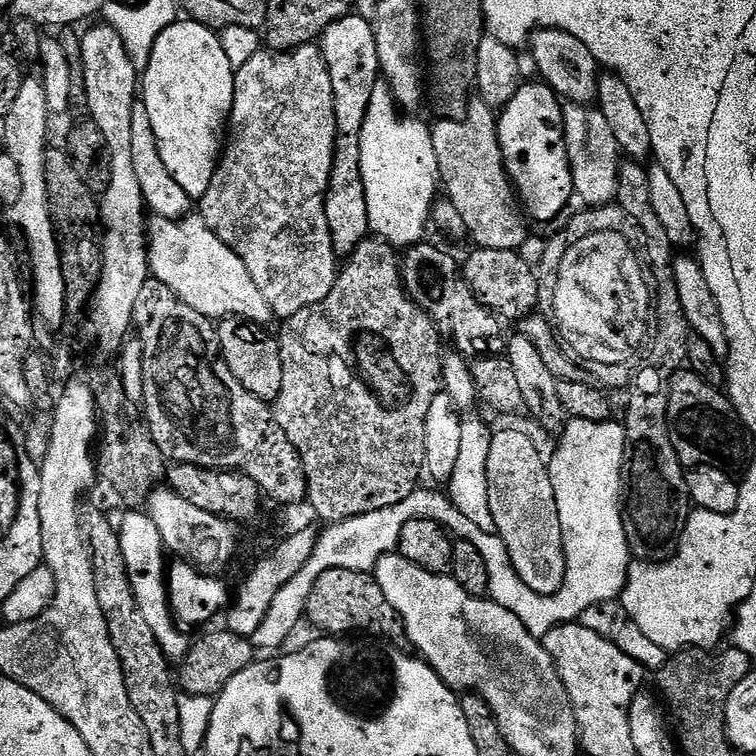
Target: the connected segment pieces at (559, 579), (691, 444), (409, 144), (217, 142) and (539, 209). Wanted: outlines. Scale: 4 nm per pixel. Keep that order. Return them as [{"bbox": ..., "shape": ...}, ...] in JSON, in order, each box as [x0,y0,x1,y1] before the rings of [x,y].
[{"bbox":[486,428,566,595],"shape":[[[508,428],[505,432],[496,432],[490,442],[490,458],[486,462],[486,478],[488,479],[488,497],[490,498],[490,514],[494,514],[494,526],[500,537],[500,543],[508,552],[508,557],[512,563],[512,569],[516,571],[521,578],[521,582],[525,583],[530,589],[542,595],[554,594],[563,584],[566,578],[566,554],[563,552],[563,538],[561,519],[558,518],[558,502],[554,498],[554,486],[550,486],[550,474],[546,463],[546,456],[536,449],[536,444],[524,432],[519,432],[516,428]]]},{"bbox":[668,370,754,470],"shape":[[[690,370],[676,372],[668,384],[668,433],[670,442],[674,442],[674,450],[680,456],[680,463],[688,470],[700,468],[704,464],[725,470],[744,470],[754,456],[751,446],[748,445],[750,437],[731,400],[717,385],[707,384]]]},{"bbox":[362,81,439,248],"shape":[[[377,81],[367,107],[366,121],[362,126],[362,182],[366,191],[366,206],[369,231],[395,248],[409,248],[424,239],[425,226],[439,193],[437,155],[434,152],[431,127],[414,118],[404,118],[392,90],[385,81]]]},{"bbox":[142,18,235,202],"shape":[[[191,18],[177,19],[176,23],[166,26],[166,30],[162,30],[162,34],[158,34],[158,38],[152,47],[150,62],[142,69],[142,102],[146,106],[146,114],[150,114],[150,126],[154,126],[154,138],[158,146],[158,154],[162,154],[162,162],[166,162],[166,170],[170,170],[174,182],[178,182],[178,186],[182,186],[182,190],[186,190],[186,194],[196,202],[203,198],[206,190],[210,190],[210,182],[214,178],[217,163],[222,155],[222,145],[226,140],[226,125],[229,116],[232,115],[235,77],[235,71],[230,64],[230,59],[226,58],[220,36],[213,29],[207,28],[206,25],[200,24],[197,20]]]},{"bbox":[496,82,574,224],"shape":[[[543,82],[521,83],[507,106],[499,109],[496,129],[512,187],[527,215],[540,224],[556,220],[574,200],[572,171],[564,137],[564,104]]]}]

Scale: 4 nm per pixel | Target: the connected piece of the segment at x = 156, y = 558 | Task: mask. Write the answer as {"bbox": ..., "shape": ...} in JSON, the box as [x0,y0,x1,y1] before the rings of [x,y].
{"bbox":[118,509,190,662],"shape":[[[129,509],[118,522],[119,546],[126,561],[127,573],[130,574],[131,589],[139,612],[145,615],[146,622],[153,630],[159,645],[164,648],[169,661],[179,662],[184,659],[190,647],[189,637],[179,632],[175,617],[172,615],[172,600],[167,586],[168,562],[165,562],[166,549],[164,540],[158,534],[158,528],[145,511]]]}

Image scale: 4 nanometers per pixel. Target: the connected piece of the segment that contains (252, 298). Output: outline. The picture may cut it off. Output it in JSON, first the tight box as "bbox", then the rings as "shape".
{"bbox":[148,214,273,324],"shape":[[[189,214],[183,220],[157,216],[148,224],[148,267],[155,280],[170,286],[186,306],[194,306],[198,314],[213,322],[233,316],[249,320],[251,324],[273,323],[270,302],[266,302],[262,290],[254,286],[246,262],[242,262],[198,214]]]}

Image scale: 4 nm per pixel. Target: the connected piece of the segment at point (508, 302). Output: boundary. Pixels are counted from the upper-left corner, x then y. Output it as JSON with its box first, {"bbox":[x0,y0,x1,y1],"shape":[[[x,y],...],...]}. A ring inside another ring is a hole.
{"bbox":[462,248,538,322],"shape":[[[476,248],[469,254],[468,261],[463,261],[462,264],[464,280],[470,286],[472,293],[504,322],[524,320],[538,308],[537,269],[533,265],[531,268],[523,258],[525,259],[519,251]]]}

